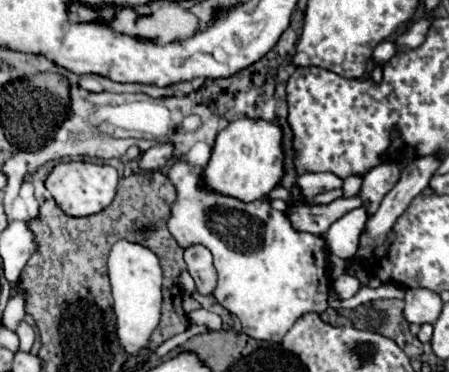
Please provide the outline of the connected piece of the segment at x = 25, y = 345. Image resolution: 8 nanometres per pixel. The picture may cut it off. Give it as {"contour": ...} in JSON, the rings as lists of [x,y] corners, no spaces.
{"contour":[[[20,322],[18,328],[16,328],[16,334],[20,338],[20,352],[30,352],[32,344],[34,344],[34,330],[30,324],[26,322]]]}

